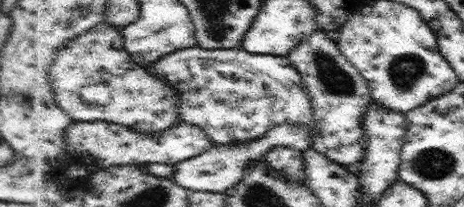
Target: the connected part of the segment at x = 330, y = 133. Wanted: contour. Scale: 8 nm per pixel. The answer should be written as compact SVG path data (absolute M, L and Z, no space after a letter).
M317 30L311 38L293 50L288 58L292 59L293 65L304 75L305 86L312 96L317 123L321 126L321 134L317 134L314 147L341 164L362 163L368 156L370 145L365 118L374 102L369 80L345 57L337 39L325 30Z

